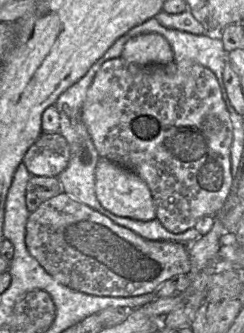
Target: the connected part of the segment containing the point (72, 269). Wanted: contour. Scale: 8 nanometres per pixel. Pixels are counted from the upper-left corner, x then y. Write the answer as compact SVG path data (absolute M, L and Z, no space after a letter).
M67 193L43 201L30 213L26 245L57 282L89 295L141 296L155 293L161 284L176 275L191 275L189 251L184 244L144 239Z

